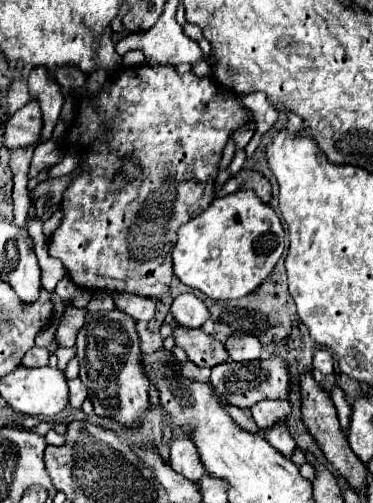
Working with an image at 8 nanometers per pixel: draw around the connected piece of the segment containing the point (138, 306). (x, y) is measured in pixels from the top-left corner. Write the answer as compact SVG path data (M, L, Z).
M117 292L117 294L113 294L113 300L115 300L117 310L129 314L137 322L139 320L149 322L155 314L155 300L151 300L151 298L141 298L141 296L131 296L131 294Z

